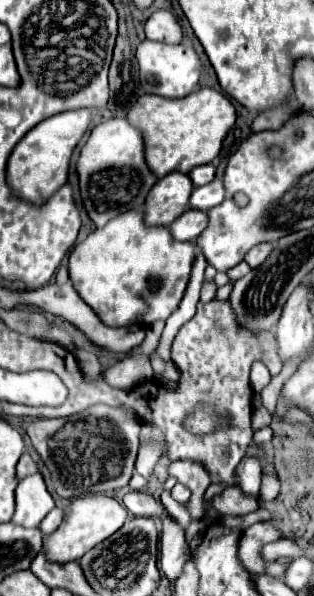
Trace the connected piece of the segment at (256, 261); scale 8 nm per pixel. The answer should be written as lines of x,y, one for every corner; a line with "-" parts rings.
258,244
256,248
252,248
252,250
248,252
246,262
250,264
250,268
258,268
258,266
260,266
268,256
270,256
272,250
274,250
272,244

